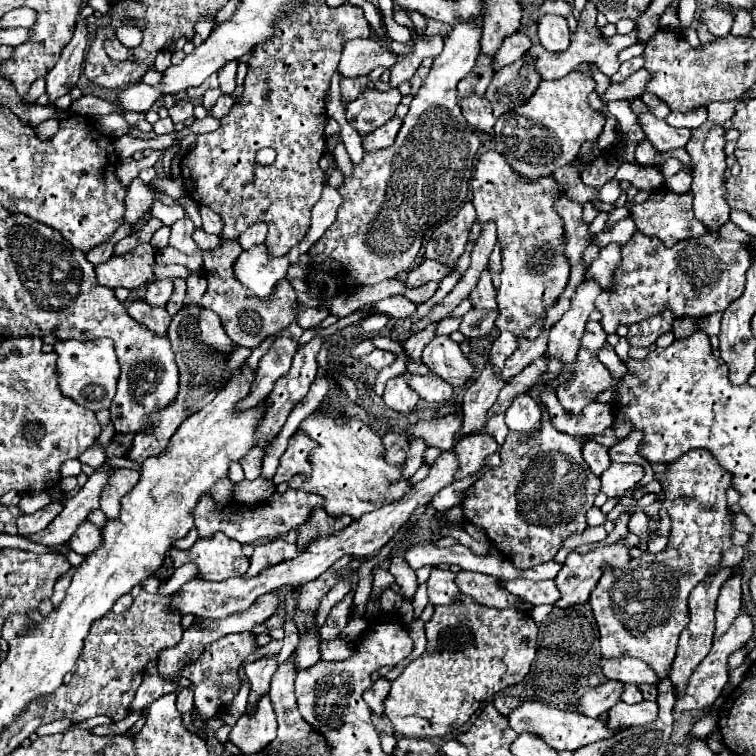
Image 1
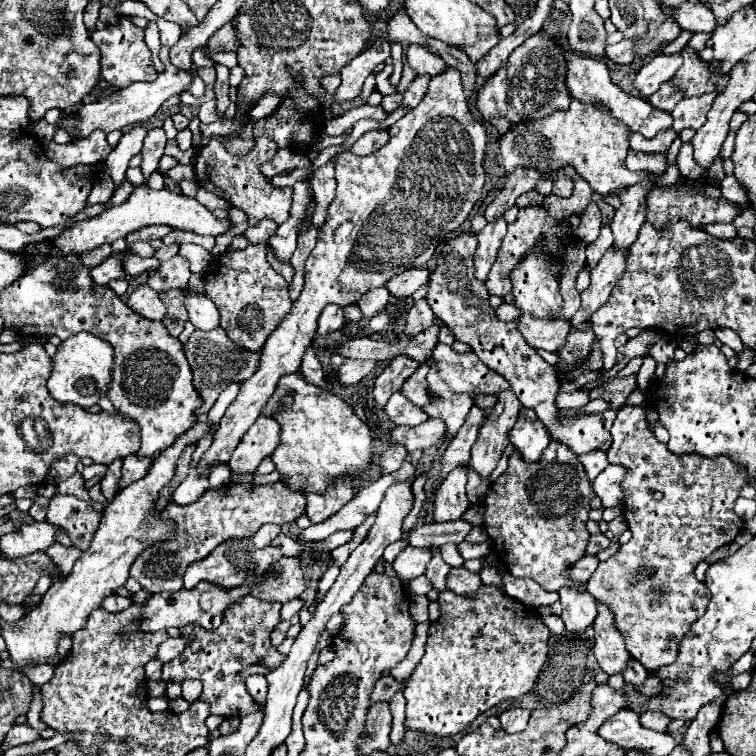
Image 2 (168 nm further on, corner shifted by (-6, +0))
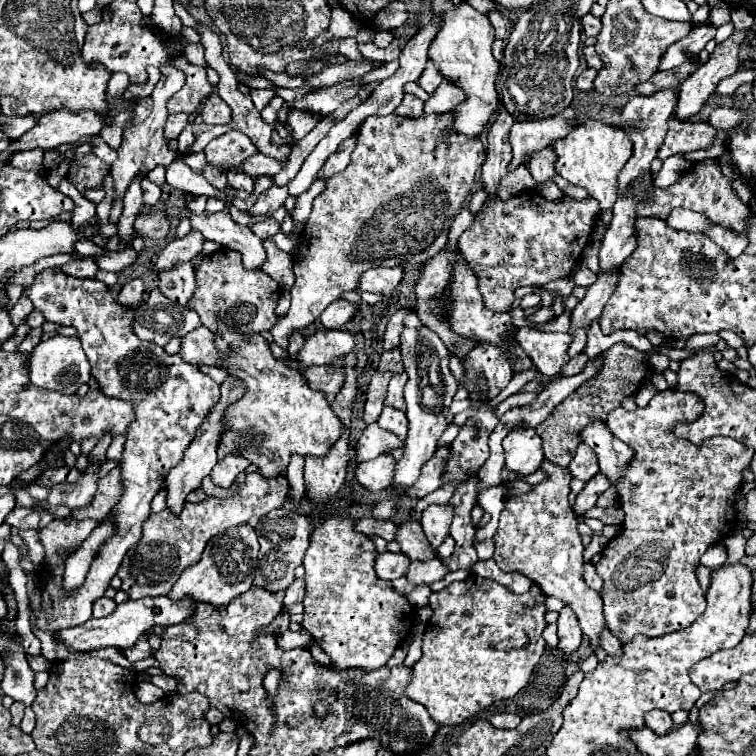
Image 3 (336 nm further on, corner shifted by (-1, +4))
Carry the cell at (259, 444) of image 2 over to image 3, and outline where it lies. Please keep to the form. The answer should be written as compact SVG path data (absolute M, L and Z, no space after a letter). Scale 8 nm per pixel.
M230 454L230 456L222 458L222 460L214 466L210 478L212 478L212 482L214 482L216 486L230 488L232 482L236 480L236 476L242 474L248 466L250 466L250 460L246 460L246 458L242 458L242 456Z

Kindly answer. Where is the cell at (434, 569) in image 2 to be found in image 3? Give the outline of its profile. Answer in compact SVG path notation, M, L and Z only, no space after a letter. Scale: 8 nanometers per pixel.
M404 522L398 526L394 540L400 544L402 552L410 556L410 560L430 560L434 554L430 552L430 544L422 532L420 522Z

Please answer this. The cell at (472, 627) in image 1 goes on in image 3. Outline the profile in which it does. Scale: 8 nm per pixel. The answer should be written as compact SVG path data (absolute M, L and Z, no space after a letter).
M470 574L462 582L452 582L440 592L432 592L430 606L434 610L422 644L422 658L412 668L412 682L406 688L406 696L426 706L432 720L442 726L456 726L472 718L480 710L498 700L514 698L530 680L540 656L544 654L542 630L546 628L546 596L534 584L530 592L514 594L510 588Z

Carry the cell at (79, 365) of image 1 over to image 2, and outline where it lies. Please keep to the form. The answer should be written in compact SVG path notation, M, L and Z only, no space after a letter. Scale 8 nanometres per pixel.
M79 332L61 342L55 358L53 358L53 372L49 376L47 388L51 396L59 402L73 402L81 408L89 408L97 404L97 390L99 396L107 394L107 384L111 382L111 364L113 364L113 348L103 338L97 338L89 332Z

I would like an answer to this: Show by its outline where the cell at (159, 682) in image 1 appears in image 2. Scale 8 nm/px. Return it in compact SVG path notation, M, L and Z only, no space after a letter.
M245 596L239 604L231 606L225 616L223 624L215 630L199 628L199 624L189 624L183 628L183 636L189 636L187 648L171 662L163 664L163 674L157 684L149 684L149 696L165 696L165 684L171 680L183 682L189 678L197 678L203 684L201 700L209 700L211 714L223 718L243 718L257 710L257 704L249 696L245 688L245 680L239 678L239 672L249 664L265 664L269 668L281 666L285 656L271 644L271 632L279 624L279 610L281 604L265 602L255 596Z

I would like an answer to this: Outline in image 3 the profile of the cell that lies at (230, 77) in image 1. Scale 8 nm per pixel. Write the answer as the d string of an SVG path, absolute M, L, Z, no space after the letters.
M214 86L212 96L202 106L202 120L204 120L204 124L220 124L220 126L230 122L230 106L220 100L216 86Z

